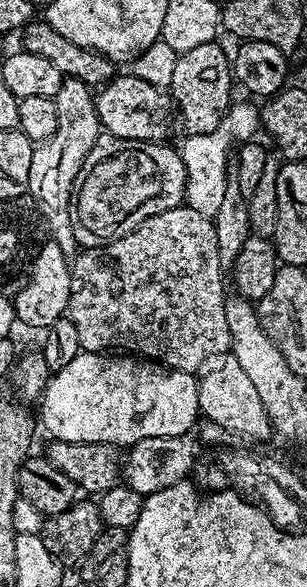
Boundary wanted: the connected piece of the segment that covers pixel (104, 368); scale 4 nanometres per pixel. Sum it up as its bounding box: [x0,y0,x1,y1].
[39,353,201,445]

